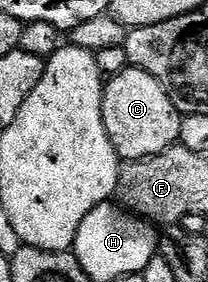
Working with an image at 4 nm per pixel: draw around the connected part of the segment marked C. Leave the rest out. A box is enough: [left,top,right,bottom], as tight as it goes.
[101,67,182,160]

